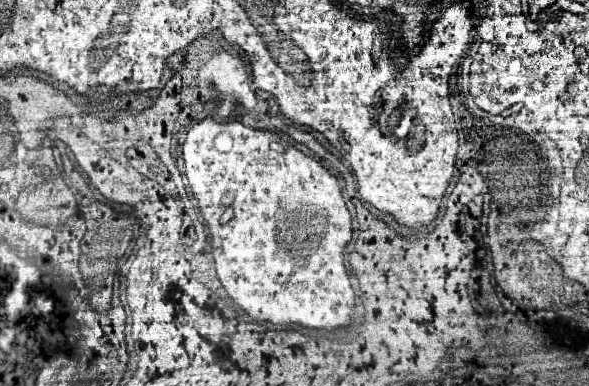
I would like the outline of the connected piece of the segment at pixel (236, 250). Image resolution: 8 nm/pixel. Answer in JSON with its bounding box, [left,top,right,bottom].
[183,116,355,330]

